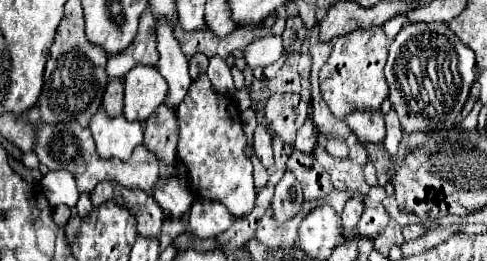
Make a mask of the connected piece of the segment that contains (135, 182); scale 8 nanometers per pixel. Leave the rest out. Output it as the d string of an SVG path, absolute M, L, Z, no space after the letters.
M77 121L59 123L59 125L39 123L39 127L35 131L35 153L37 153L39 161L49 167L49 171L61 171L61 169L71 171L77 179L77 187L81 193L93 191L99 181L117 181L125 187L139 187L151 195L153 185L159 179L159 161L145 145L137 145L133 149L133 155L129 157L129 161L121 161L117 157L103 159L95 151L95 141L93 141L89 129L81 127Z

